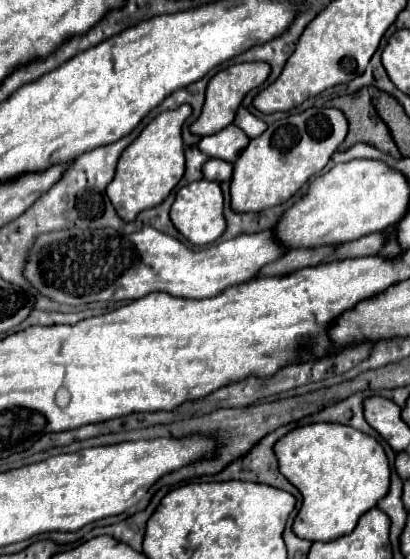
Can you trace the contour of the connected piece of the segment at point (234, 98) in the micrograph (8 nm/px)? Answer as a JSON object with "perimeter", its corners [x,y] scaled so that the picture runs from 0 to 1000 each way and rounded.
{"perimeter":[[[588,113],[588,116],[563,116],[544,127],[534,127],[505,152],[505,177],[500,177],[500,188],[495,188],[495,202],[466,224],[466,238],[485,242],[485,245],[500,245],[500,242],[529,238],[529,234],[549,231],[554,224],[563,224],[568,213],[573,213],[573,199],[583,195],[598,170],[612,159],[637,156],[651,145],[656,131],[661,131],[661,120],[651,113]]]}

